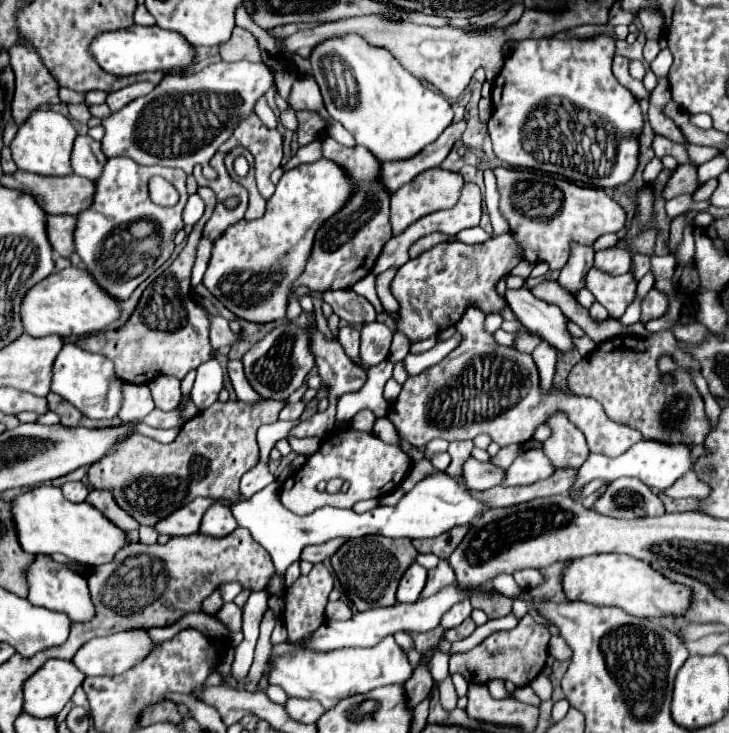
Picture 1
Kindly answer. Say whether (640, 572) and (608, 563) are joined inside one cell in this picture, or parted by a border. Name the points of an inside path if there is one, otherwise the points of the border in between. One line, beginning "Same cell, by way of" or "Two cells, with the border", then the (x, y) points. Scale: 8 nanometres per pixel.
Same cell, by way of (624, 571)

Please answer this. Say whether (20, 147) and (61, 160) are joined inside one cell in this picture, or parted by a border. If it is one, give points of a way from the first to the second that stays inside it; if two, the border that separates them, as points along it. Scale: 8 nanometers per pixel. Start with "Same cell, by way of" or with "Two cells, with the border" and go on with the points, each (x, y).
Same cell, by way of (44, 149)

